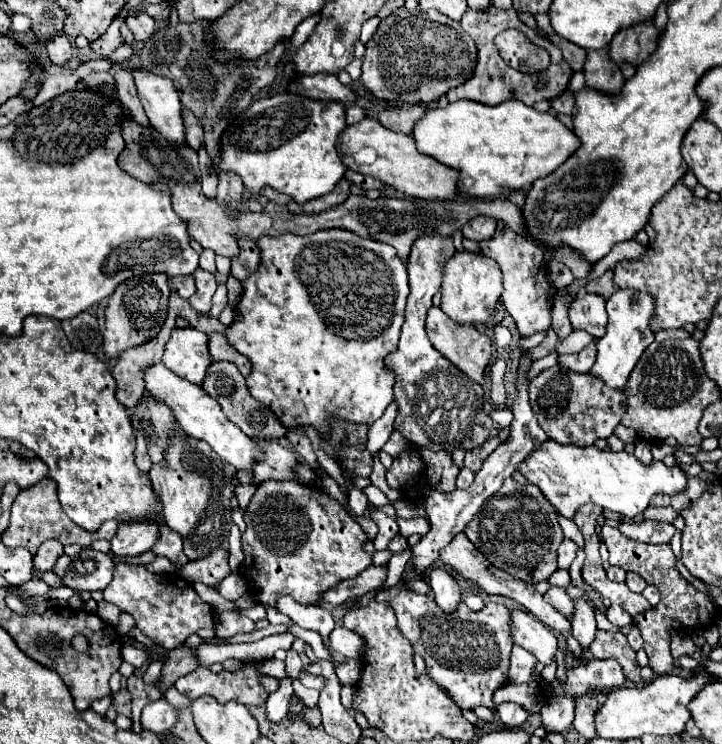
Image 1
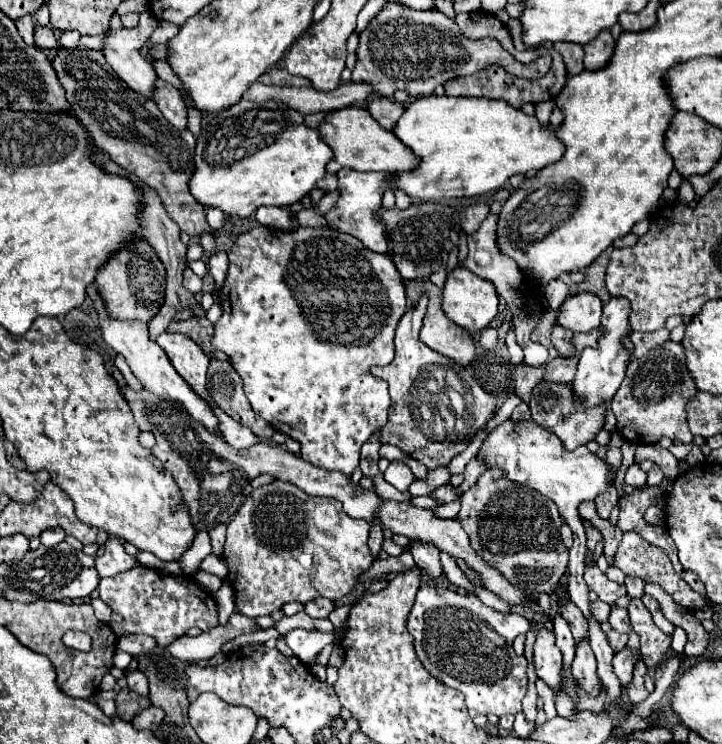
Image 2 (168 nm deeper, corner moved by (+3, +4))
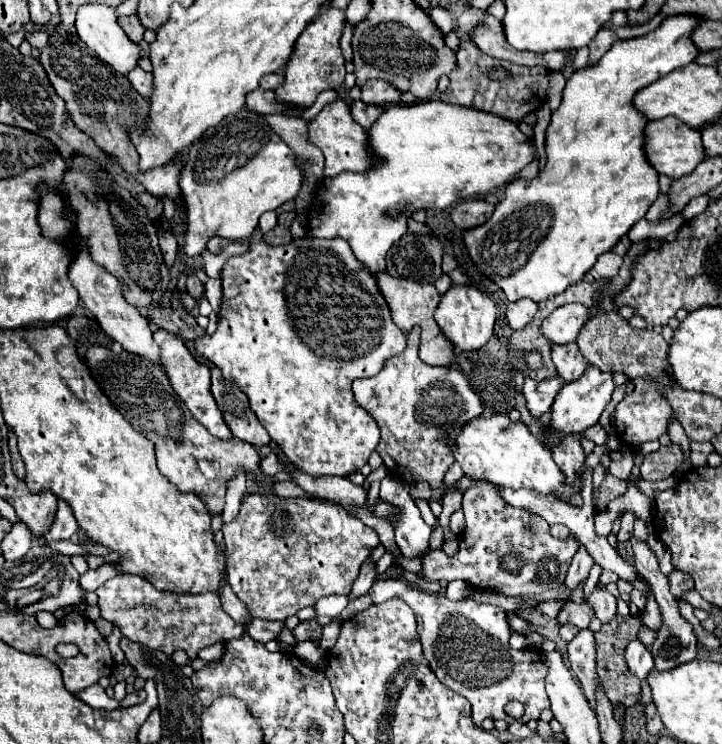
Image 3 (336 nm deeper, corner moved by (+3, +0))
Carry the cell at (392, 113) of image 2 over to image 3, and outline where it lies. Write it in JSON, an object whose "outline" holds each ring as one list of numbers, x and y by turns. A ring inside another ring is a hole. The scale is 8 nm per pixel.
{"outline":[[354,101,354,103,352,103,352,117,354,117,364,129,370,129,380,115,382,115,382,107,378,107,378,105,364,105,362,101]]}

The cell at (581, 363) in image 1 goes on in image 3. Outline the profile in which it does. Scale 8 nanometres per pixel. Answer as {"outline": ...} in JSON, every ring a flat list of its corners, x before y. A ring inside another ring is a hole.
{"outline":[[558,375,548,377,546,381,532,381,530,377,524,379,524,397,528,401,528,409,532,415,542,417,546,413,550,413,550,407,554,403,556,393,562,389,562,379]]}

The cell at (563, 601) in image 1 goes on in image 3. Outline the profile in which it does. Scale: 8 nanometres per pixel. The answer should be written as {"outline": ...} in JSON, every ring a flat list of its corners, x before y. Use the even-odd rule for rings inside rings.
{"outline":[[580,629,576,637,568,643,568,659,572,665,572,673,576,675,584,695,588,697,594,709,594,687,598,683,596,675,596,641,590,629]]}

